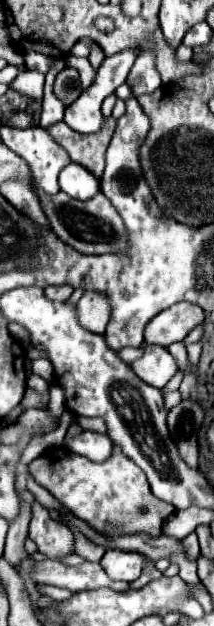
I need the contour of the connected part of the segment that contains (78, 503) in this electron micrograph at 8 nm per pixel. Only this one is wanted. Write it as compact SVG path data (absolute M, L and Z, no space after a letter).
M114 445L112 455L104 463L94 463L82 455L68 453L68 449L64 447L54 447L44 451L44 455L30 463L30 473L72 515L84 519L86 523L92 523L92 527L106 535L160 535L164 519L168 519L168 515L176 511L172 505L152 495L144 471L132 459L128 459L118 445Z

